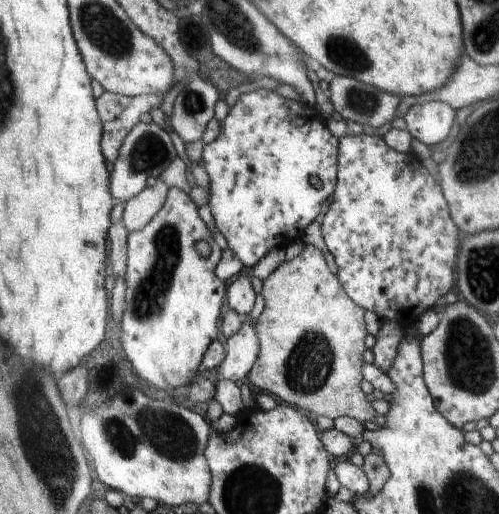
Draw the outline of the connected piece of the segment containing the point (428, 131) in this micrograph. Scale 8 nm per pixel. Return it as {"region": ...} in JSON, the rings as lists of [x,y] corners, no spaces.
{"region":[[[421,96],[403,119],[411,137],[430,148],[431,145],[437,145],[447,139],[453,129],[455,111],[445,102],[427,101]]]}

